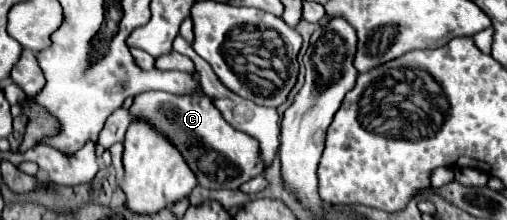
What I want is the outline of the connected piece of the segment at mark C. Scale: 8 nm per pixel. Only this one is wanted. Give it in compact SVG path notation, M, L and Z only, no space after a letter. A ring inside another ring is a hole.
M143 92L135 96L131 116L143 116L151 120L159 132L163 132L185 156L187 164L199 178L203 188L231 188L237 190L241 184L265 172L265 162L259 158L259 142L249 134L231 128L221 112L211 104L209 96L171 96L169 92Z

